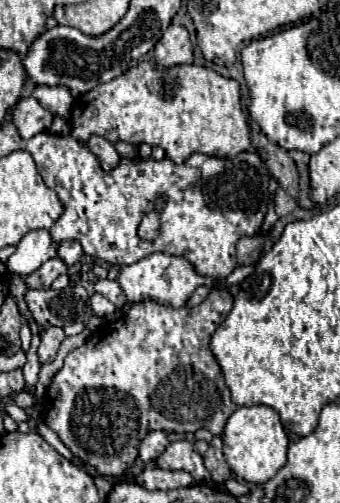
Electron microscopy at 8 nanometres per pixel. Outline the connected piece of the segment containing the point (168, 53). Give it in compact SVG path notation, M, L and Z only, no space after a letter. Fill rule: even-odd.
M170 24L168 30L162 34L162 38L156 42L154 58L158 64L172 68L178 64L192 64L192 44L188 30L180 24Z

